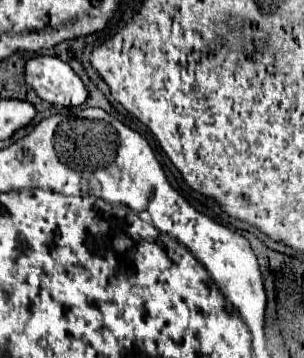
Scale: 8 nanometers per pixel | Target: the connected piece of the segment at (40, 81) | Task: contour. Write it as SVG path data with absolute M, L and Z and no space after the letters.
M39 55L25 63L25 83L43 101L55 105L83 105L87 89L77 73L57 57Z

